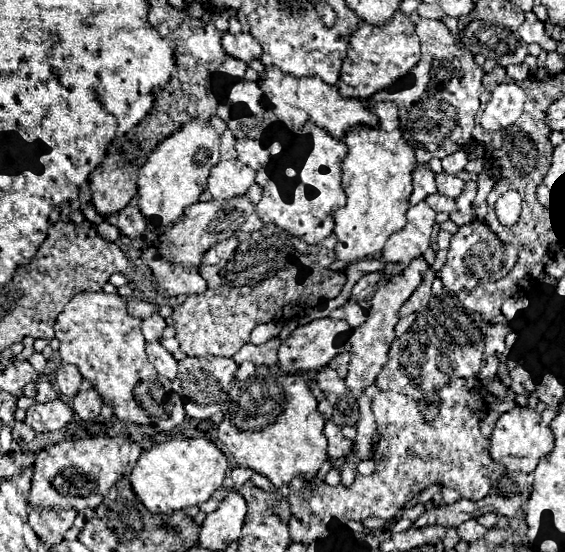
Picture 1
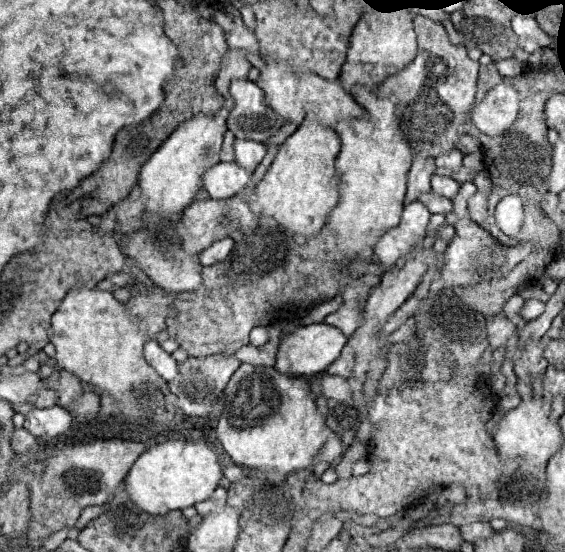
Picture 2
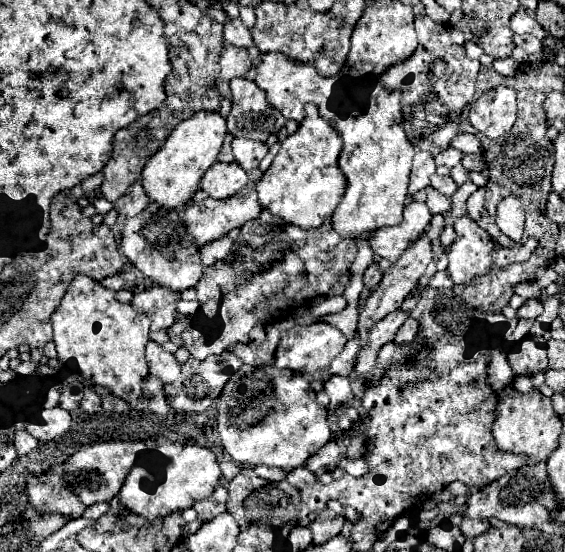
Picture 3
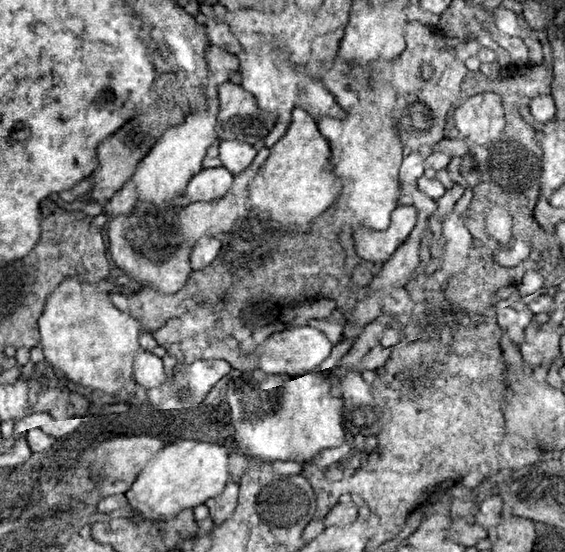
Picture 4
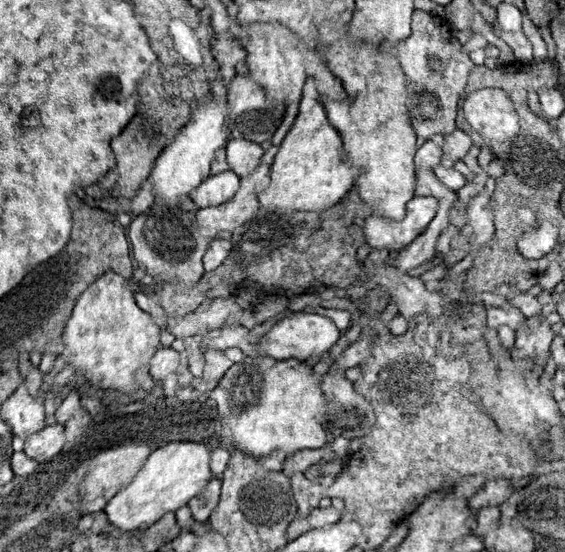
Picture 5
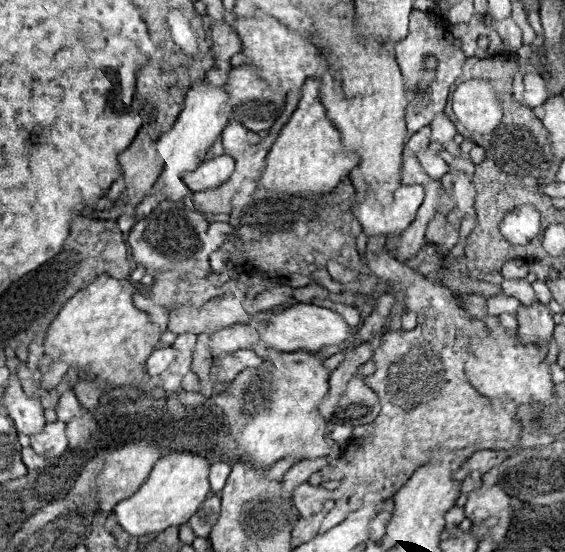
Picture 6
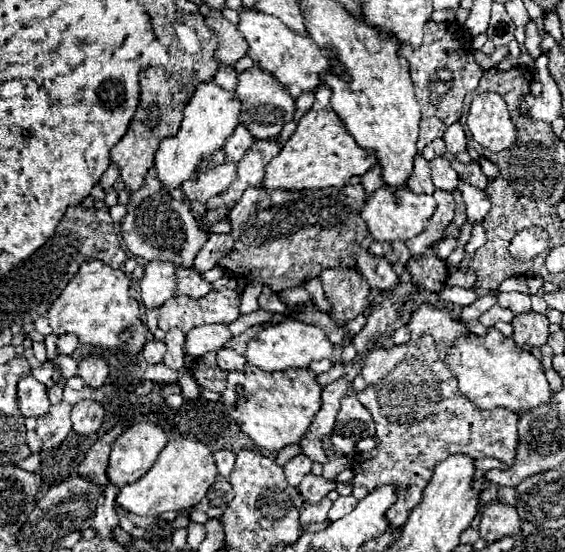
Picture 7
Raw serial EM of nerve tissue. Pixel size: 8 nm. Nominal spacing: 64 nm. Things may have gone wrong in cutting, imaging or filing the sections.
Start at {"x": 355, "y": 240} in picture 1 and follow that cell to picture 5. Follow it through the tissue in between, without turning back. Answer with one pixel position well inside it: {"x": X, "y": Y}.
{"x": 374, "y": 124}

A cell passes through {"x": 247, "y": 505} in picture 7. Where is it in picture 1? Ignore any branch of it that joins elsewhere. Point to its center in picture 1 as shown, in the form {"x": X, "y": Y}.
{"x": 265, "y": 538}

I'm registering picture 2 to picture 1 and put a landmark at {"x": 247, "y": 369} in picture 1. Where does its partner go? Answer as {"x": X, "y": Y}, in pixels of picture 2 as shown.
{"x": 246, "y": 370}

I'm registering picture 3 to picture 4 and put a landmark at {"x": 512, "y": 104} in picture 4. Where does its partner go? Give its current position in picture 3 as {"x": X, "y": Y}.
{"x": 525, "y": 99}

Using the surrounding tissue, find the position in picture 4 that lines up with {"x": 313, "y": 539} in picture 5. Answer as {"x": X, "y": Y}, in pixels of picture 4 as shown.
{"x": 333, "y": 535}

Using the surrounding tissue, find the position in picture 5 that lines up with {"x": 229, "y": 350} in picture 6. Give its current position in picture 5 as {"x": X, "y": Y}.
{"x": 218, "y": 349}

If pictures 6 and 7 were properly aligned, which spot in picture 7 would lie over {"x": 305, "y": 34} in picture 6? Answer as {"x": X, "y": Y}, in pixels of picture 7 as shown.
{"x": 313, "y": 45}

